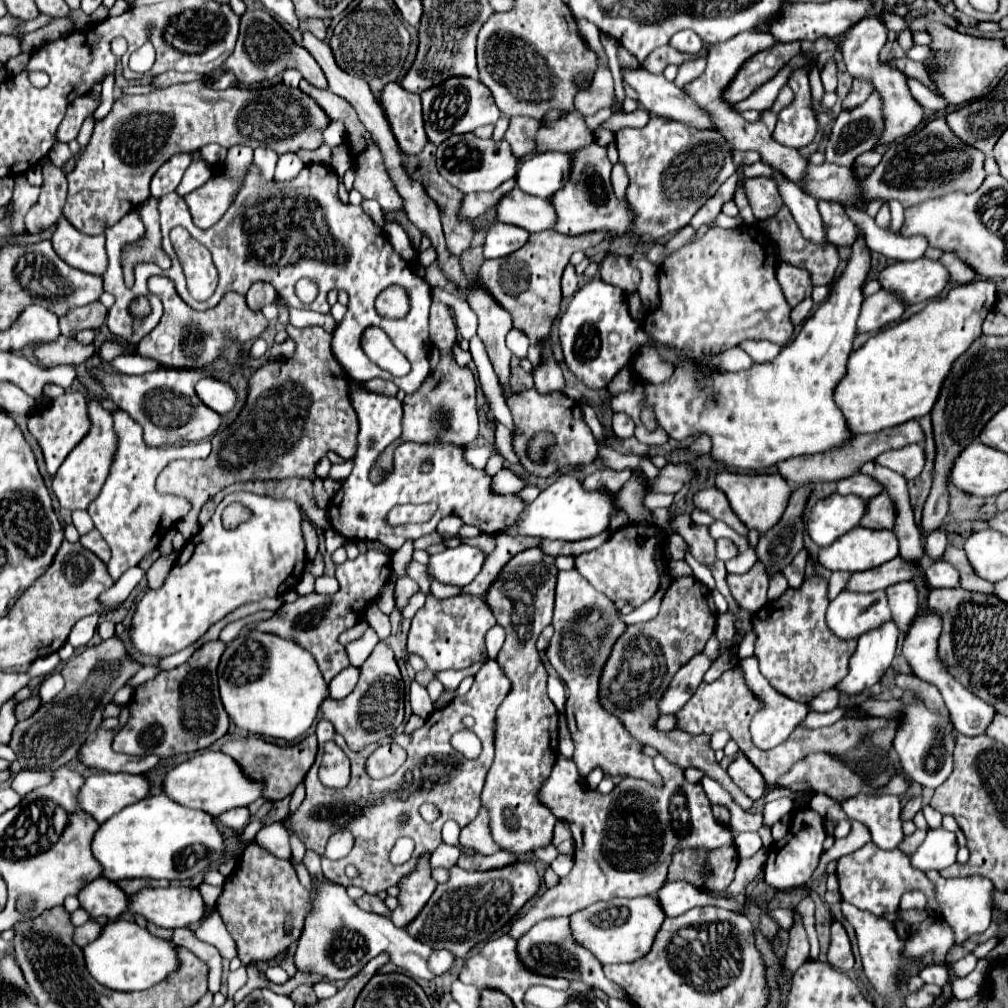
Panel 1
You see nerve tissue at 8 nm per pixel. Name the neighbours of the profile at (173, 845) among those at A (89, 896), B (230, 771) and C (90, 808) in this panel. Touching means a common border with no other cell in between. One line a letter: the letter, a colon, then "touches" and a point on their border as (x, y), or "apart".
A: touches (109, 880)
B: touches (187, 807)
C: touches (123, 808)

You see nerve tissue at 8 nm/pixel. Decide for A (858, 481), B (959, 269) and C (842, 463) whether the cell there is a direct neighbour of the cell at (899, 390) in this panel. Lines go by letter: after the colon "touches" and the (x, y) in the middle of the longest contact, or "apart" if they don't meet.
A: apart
B: touches (964, 283)
C: touches (885, 428)

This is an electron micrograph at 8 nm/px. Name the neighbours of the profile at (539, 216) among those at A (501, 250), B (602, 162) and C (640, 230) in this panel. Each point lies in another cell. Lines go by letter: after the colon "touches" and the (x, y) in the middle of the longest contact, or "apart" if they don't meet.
A: touches (514, 225)
B: touches (553, 211)
C: apart

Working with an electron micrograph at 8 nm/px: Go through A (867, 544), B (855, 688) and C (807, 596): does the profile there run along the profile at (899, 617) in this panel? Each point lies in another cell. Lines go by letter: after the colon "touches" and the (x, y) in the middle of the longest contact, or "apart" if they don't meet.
A: apart
B: touches (896, 625)
C: apart

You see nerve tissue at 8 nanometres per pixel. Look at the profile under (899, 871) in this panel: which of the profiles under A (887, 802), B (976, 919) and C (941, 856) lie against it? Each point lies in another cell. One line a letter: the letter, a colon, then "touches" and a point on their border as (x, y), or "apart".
A: touches (882, 847)
B: touches (935, 893)
C: touches (914, 867)

